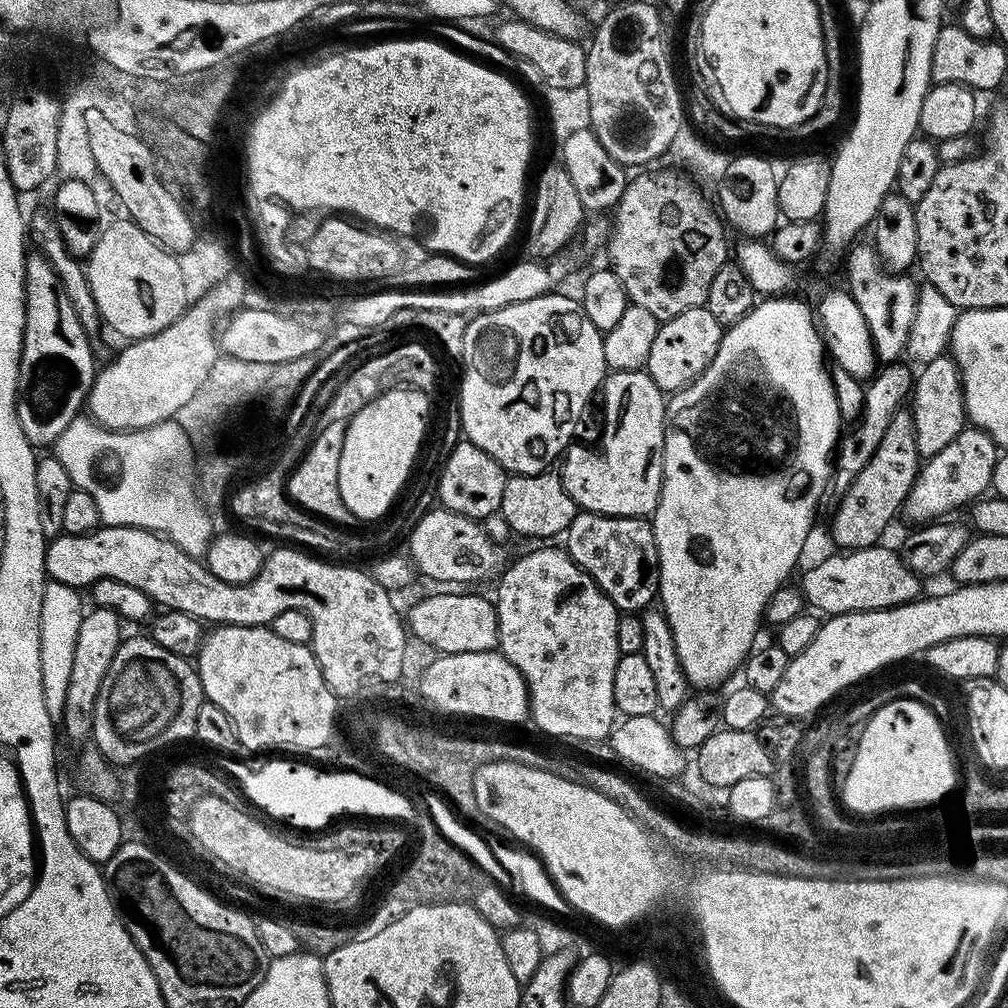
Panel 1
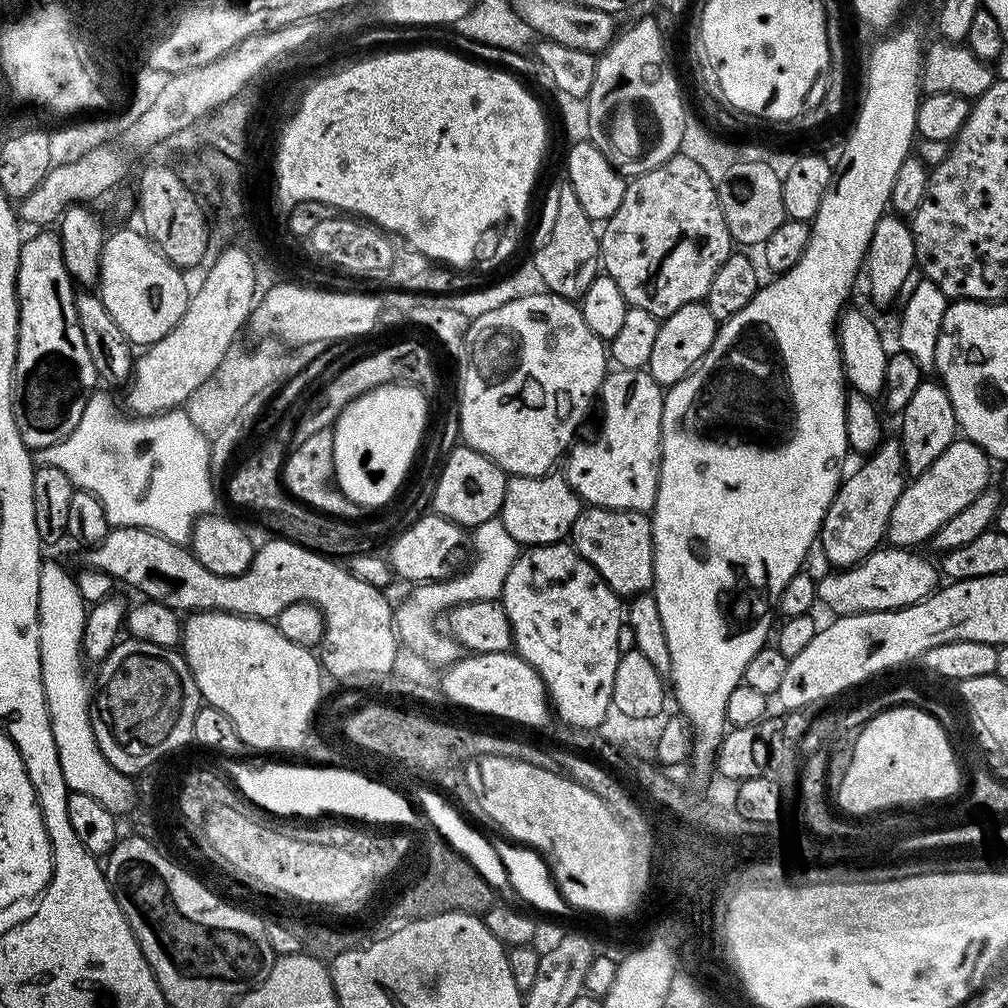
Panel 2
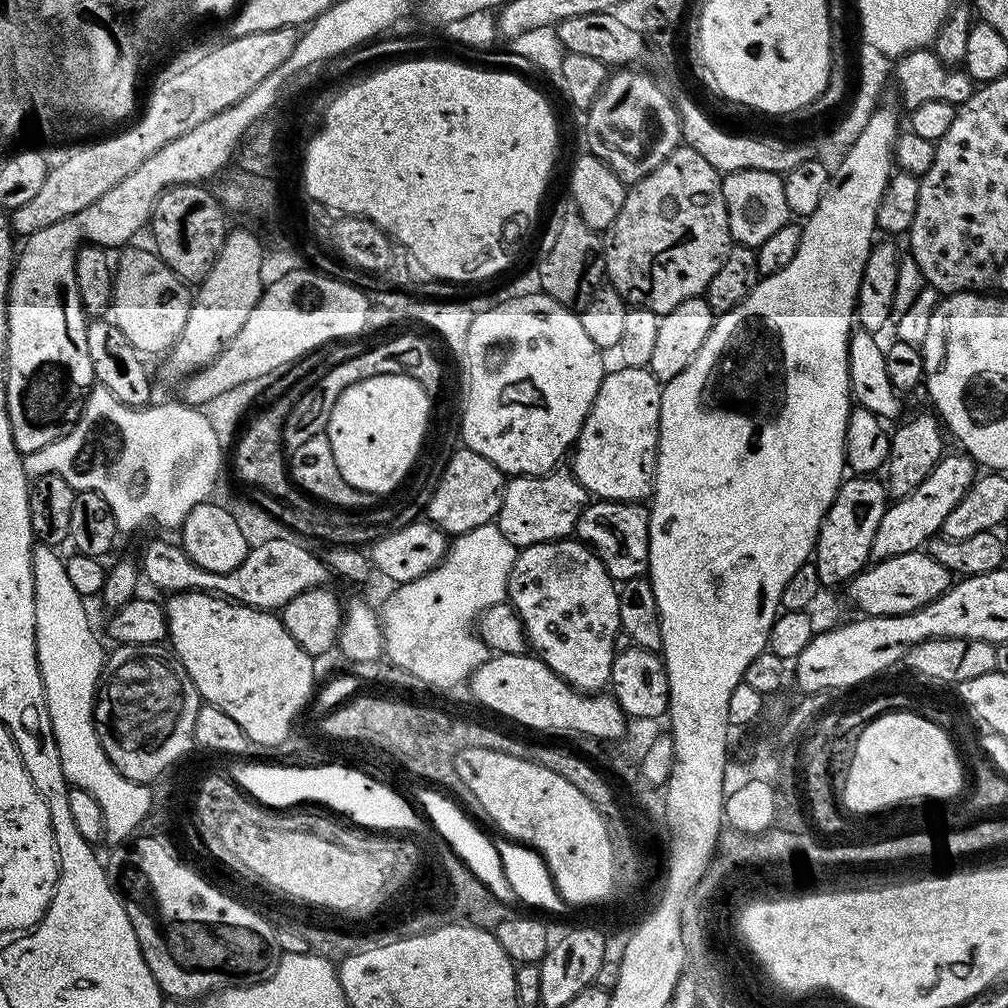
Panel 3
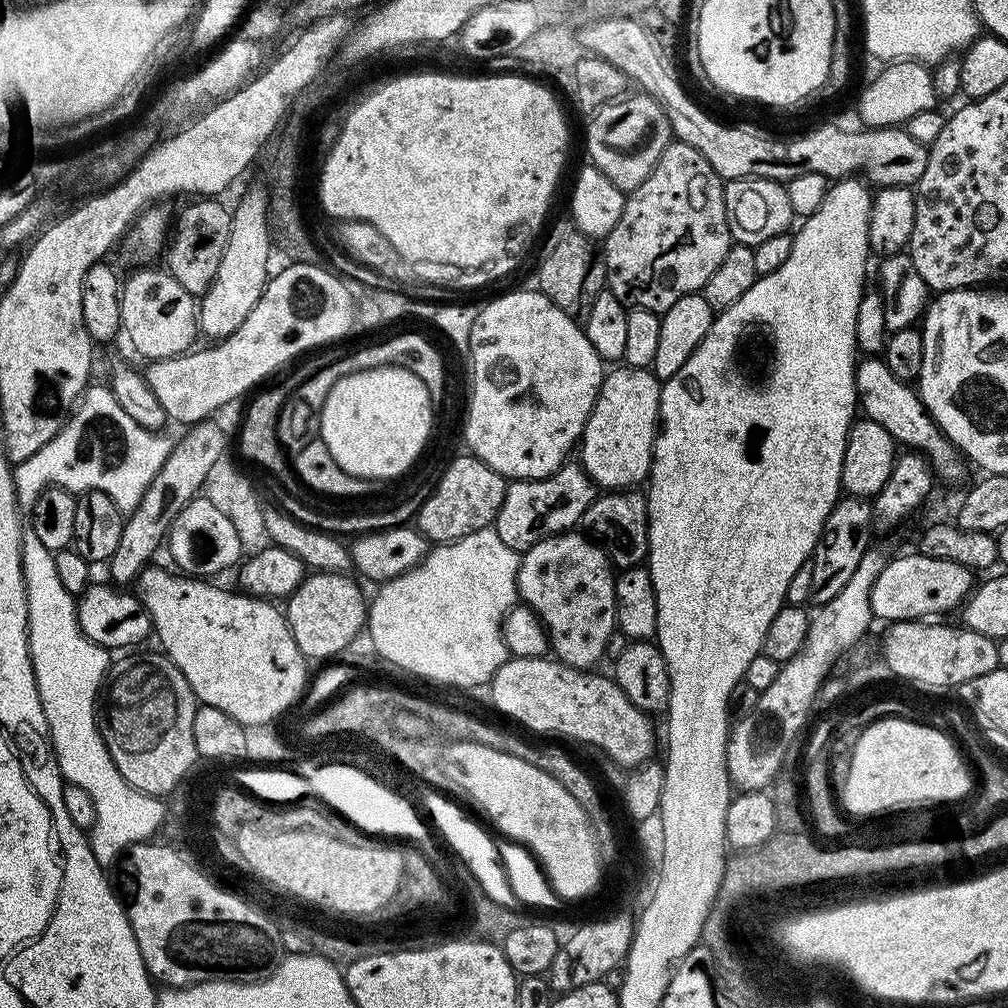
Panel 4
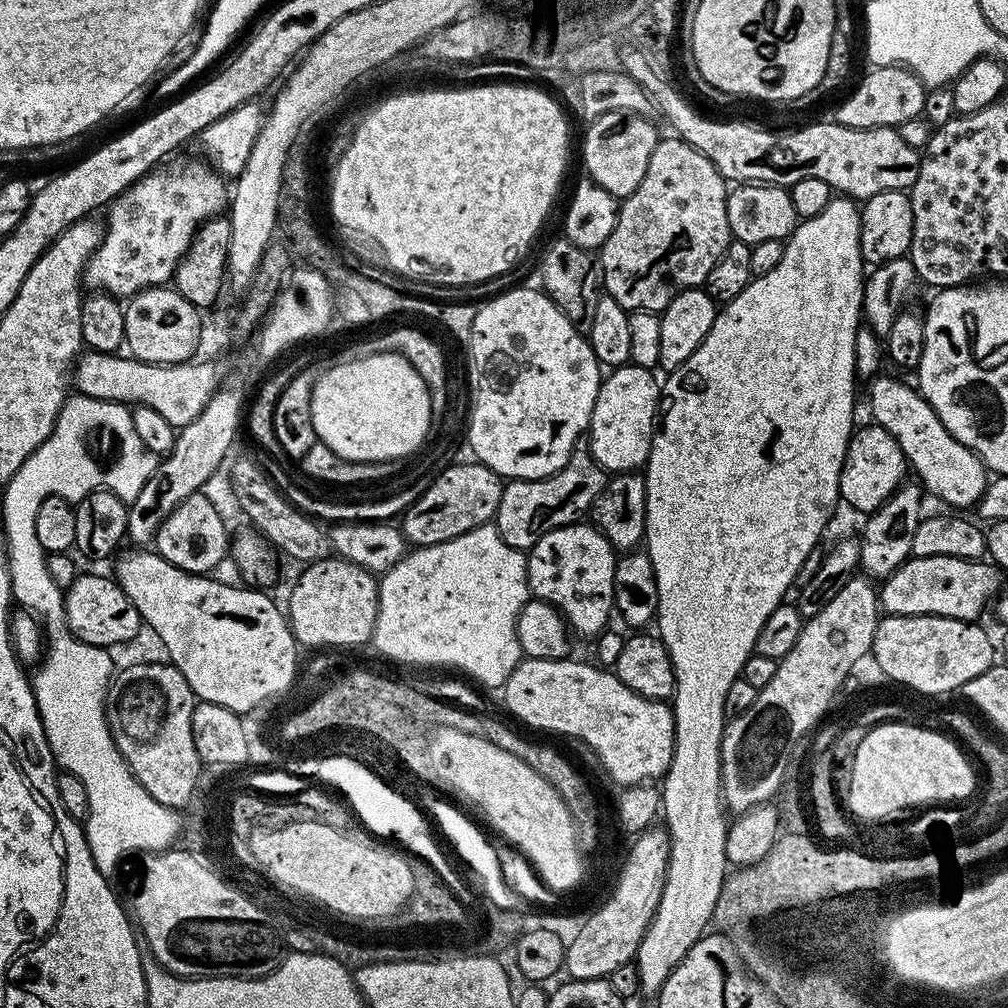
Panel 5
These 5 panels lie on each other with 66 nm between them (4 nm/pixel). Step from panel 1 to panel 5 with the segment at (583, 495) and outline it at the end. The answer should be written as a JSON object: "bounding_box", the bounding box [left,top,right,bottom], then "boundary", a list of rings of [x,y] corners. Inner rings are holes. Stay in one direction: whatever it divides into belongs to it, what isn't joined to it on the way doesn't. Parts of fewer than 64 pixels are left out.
{"bounding_box":[586,362,662,474],"boundary":[[[629,362],[622,365],[620,368],[611,369],[611,371],[609,371],[607,375],[601,379],[600,389],[598,390],[598,398],[594,402],[592,421],[588,424],[586,439],[588,441],[588,451],[591,452],[592,457],[604,467],[605,473],[619,474],[621,472],[636,472],[637,470],[643,469],[645,465],[647,465],[648,455],[652,449],[652,437],[658,427],[658,409],[662,404],[662,384],[659,379],[656,381],[656,374],[657,373],[653,371],[653,369],[643,368],[642,366]]]}

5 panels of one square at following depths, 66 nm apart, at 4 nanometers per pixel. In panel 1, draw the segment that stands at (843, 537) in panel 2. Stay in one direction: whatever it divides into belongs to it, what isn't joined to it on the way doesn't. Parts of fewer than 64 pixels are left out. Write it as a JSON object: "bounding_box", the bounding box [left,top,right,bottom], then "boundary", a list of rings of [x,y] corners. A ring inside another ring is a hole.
{"bounding_box":[832,410,922,550],"boundary":[[[901,410],[890,418],[890,426],[886,426],[886,434],[882,434],[882,442],[878,442],[878,450],[874,450],[870,462],[858,470],[854,482],[843,489],[840,505],[832,516],[832,540],[840,550],[851,550],[853,548],[871,548],[881,543],[880,535],[892,524],[895,516],[901,515],[906,498],[916,481],[922,467],[922,458],[918,454],[918,442],[914,442],[914,418],[911,411]]]}

